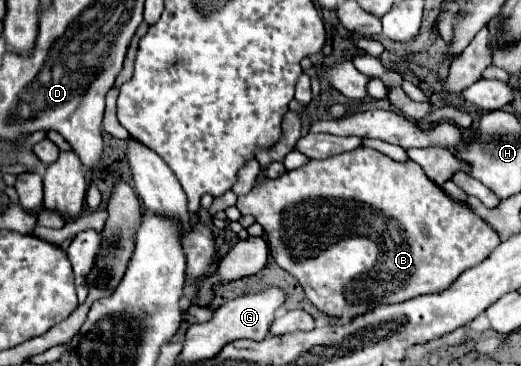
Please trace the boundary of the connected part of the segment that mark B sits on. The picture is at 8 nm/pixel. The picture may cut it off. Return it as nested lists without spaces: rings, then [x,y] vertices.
[[[356,148],[352,152],[344,152],[344,154],[326,158],[326,160],[308,160],[304,166],[300,166],[292,172],[284,172],[282,176],[278,176],[274,180],[264,180],[262,184],[256,184],[248,194],[238,196],[236,208],[242,214],[252,214],[256,218],[256,222],[264,228],[264,234],[266,234],[274,262],[282,270],[294,274],[300,280],[310,302],[320,312],[324,312],[328,316],[336,316],[336,318],[342,318],[342,316],[354,318],[356,314],[362,314],[364,310],[372,310],[378,304],[404,302],[404,300],[414,298],[414,296],[446,290],[464,270],[480,264],[500,244],[498,234],[480,216],[476,216],[470,210],[470,206],[460,204],[460,202],[452,202],[444,194],[444,190],[438,184],[434,184],[416,162],[410,162],[410,160],[408,162],[396,162],[390,156],[386,156],[378,150],[372,150],[372,148]]]

